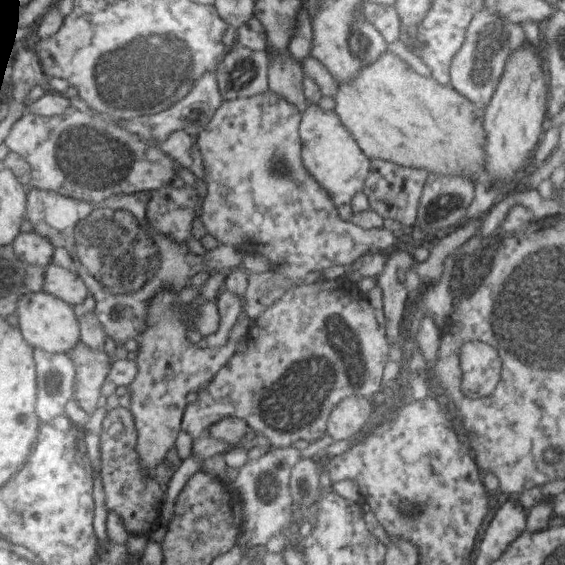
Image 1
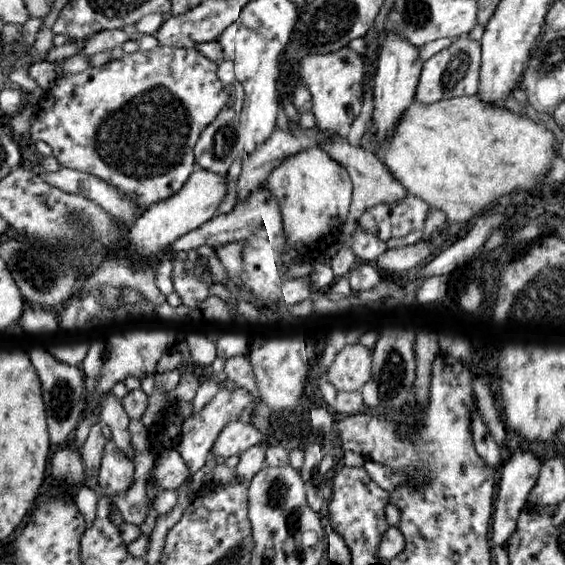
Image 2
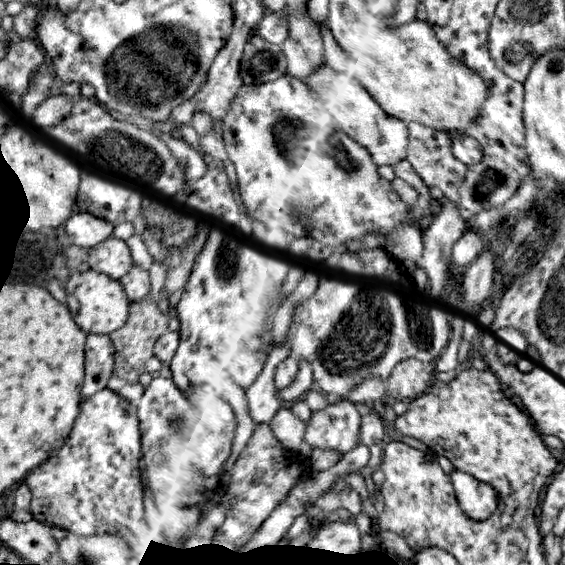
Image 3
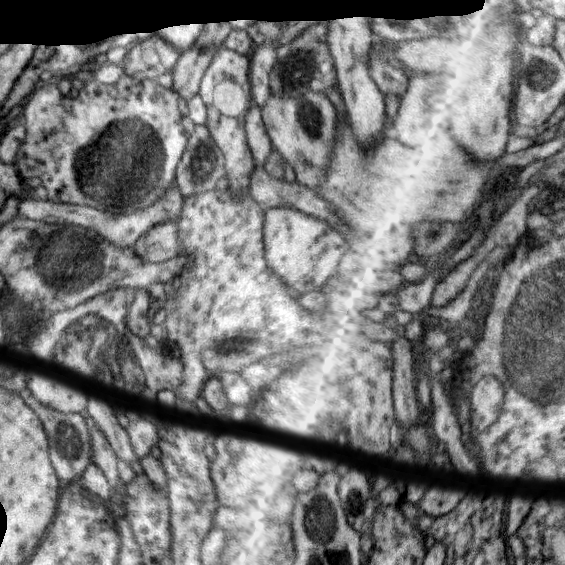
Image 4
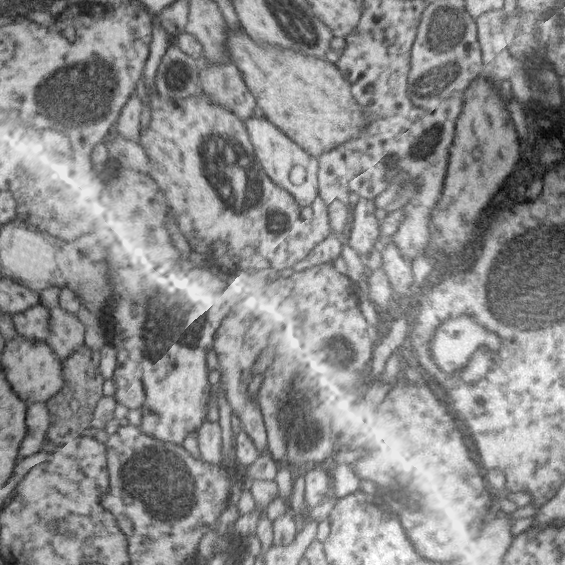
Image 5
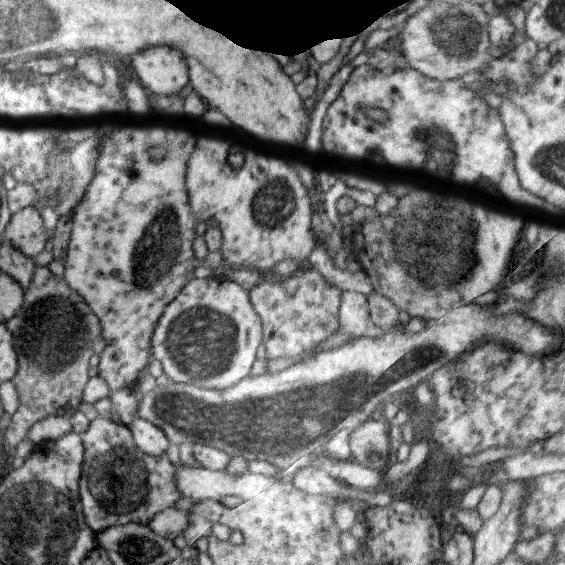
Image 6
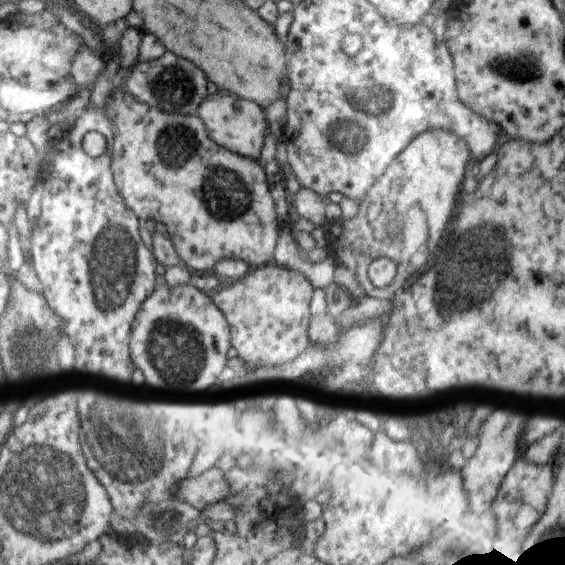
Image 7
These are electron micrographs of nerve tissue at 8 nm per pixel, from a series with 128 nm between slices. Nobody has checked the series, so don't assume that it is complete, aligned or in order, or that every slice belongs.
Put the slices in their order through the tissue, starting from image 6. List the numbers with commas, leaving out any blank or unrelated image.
6, 7, 5, 3, 1, 4, 2

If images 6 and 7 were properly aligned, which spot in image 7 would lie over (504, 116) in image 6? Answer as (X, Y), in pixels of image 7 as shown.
(439, 30)

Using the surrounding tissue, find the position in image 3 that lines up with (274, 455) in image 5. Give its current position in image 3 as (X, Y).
(320, 390)

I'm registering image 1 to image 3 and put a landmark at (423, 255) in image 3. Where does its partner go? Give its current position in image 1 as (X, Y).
(377, 278)

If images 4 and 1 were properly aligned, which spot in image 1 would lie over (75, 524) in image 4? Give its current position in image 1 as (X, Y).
(49, 462)

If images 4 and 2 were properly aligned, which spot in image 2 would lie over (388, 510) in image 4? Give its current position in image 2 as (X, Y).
(352, 466)

